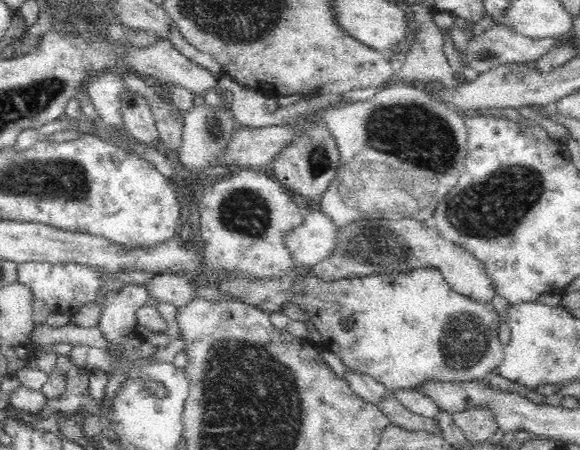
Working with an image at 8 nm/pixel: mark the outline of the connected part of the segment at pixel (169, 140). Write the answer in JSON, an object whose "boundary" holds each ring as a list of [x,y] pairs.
{"boundary":[[[133,71],[123,74],[124,84],[144,96],[153,111],[153,118],[160,137],[160,151],[163,155],[176,161],[182,144],[182,130],[185,112],[167,99],[160,98],[154,88],[145,85],[143,78]]]}

